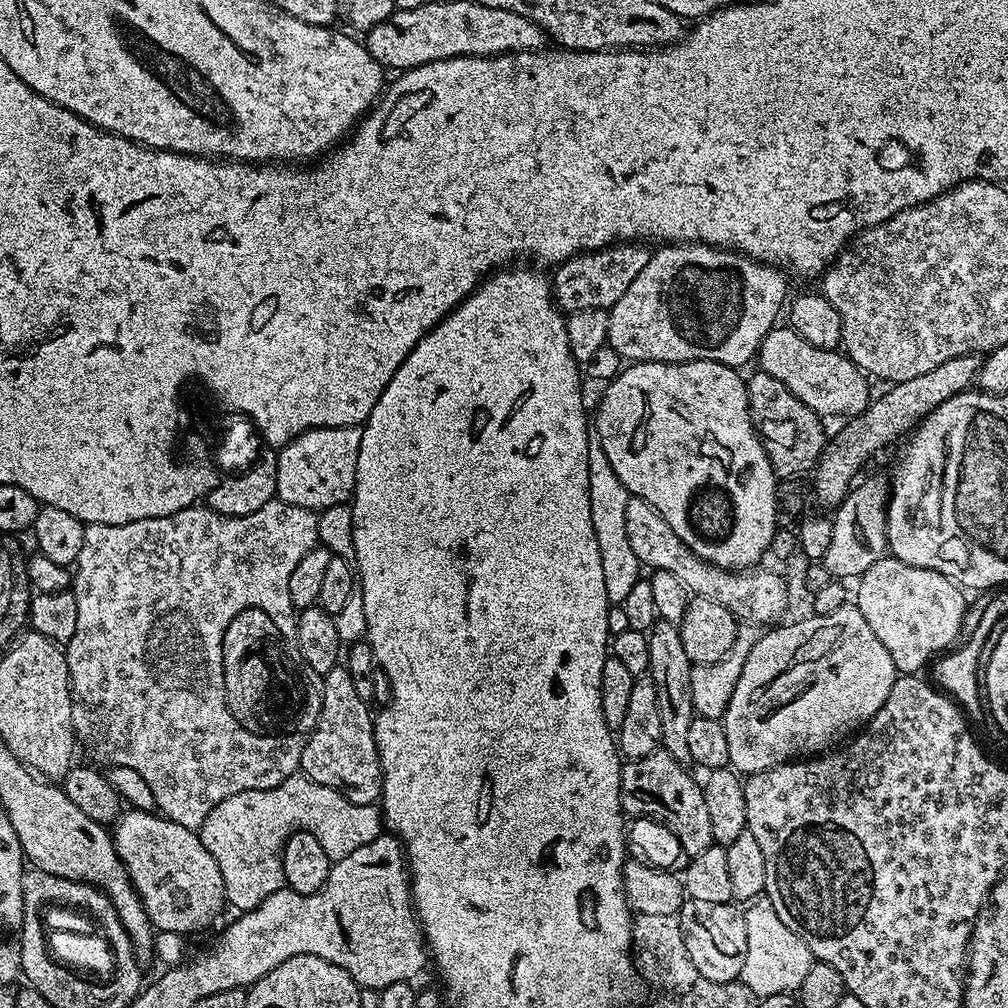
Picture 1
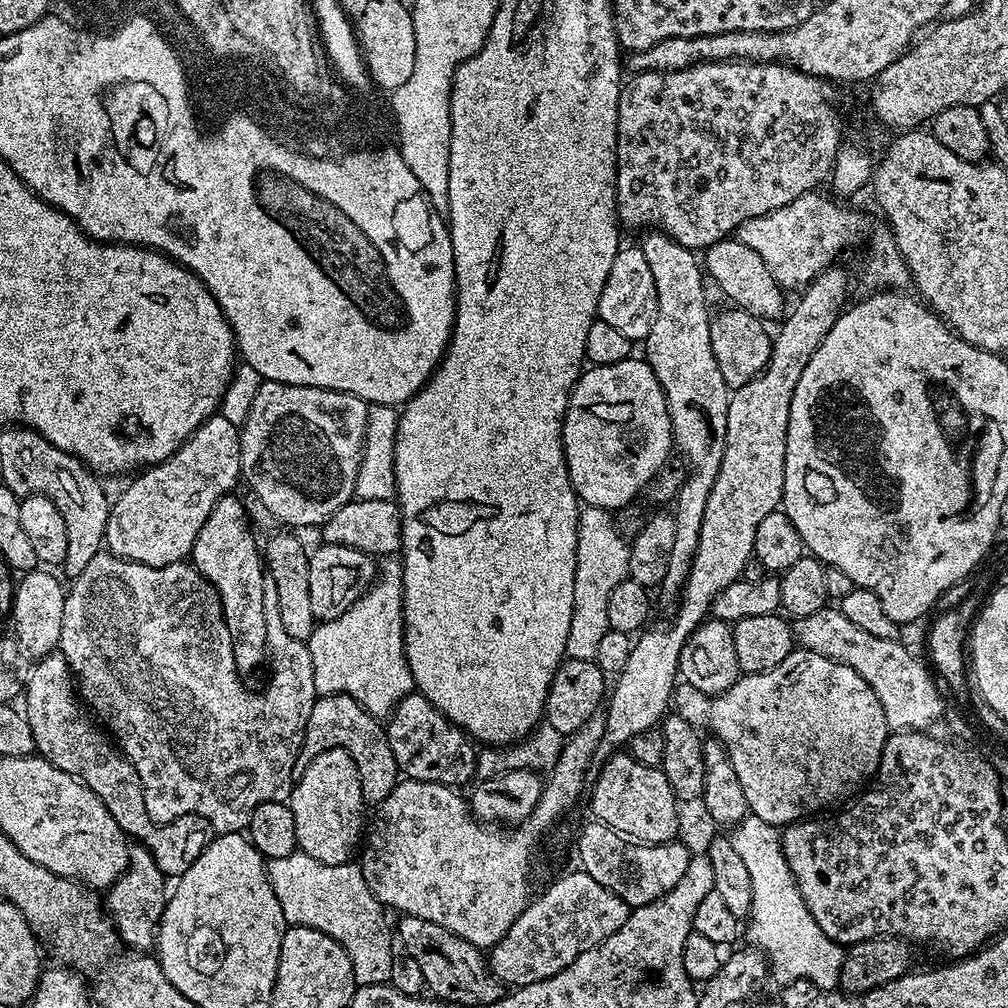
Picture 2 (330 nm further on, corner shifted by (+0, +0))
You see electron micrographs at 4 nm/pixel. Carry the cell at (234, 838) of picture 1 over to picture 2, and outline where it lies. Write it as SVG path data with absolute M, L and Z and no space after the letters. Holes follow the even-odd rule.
M301 850L290 853L286 858L274 858L273 860L267 861L266 871L268 873L268 881L270 886L274 890L274 894L278 898L278 906L282 906L284 911L284 922L285 925L295 926L297 928L313 928L318 930L322 934L326 934L330 938L334 938L341 944L346 950L346 954L350 958L350 966L354 970L354 978L356 979L357 985L361 984L386 984L391 981L392 978L392 962L394 959L394 953L392 953L392 944L394 948L394 936L390 931L390 924L384 921L385 909L376 900L374 894L371 893L370 887L366 886L366 879L363 878L363 871L360 869L359 863L349 862L342 865L323 865L322 862L315 861L314 858L308 857L306 853Z

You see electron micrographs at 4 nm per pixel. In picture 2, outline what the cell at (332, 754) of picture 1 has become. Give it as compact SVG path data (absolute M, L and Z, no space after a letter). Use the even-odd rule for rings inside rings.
M341 692L333 696L320 696L314 702L314 710L310 710L310 718L306 722L304 742L300 745L300 756L296 760L297 769L305 768L309 760L331 748L348 752L357 763L365 805L380 805L394 790L398 783L398 769L394 754L390 754L387 731L381 721L371 716L357 700Z

